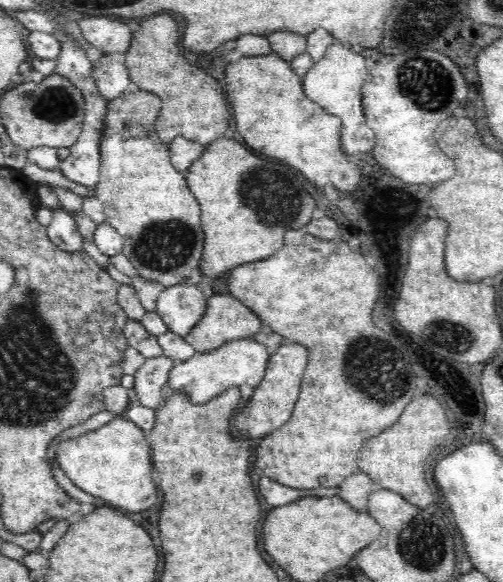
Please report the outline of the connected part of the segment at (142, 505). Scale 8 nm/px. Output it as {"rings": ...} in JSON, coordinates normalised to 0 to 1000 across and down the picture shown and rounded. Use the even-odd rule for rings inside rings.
{"rings":[[[229,716],[187,741],[119,759],[109,792],[151,837],[207,857],[229,875],[241,871],[245,878],[278,881],[314,857],[310,830],[298,820],[298,809],[306,809],[298,759],[282,737],[245,716]]]}

